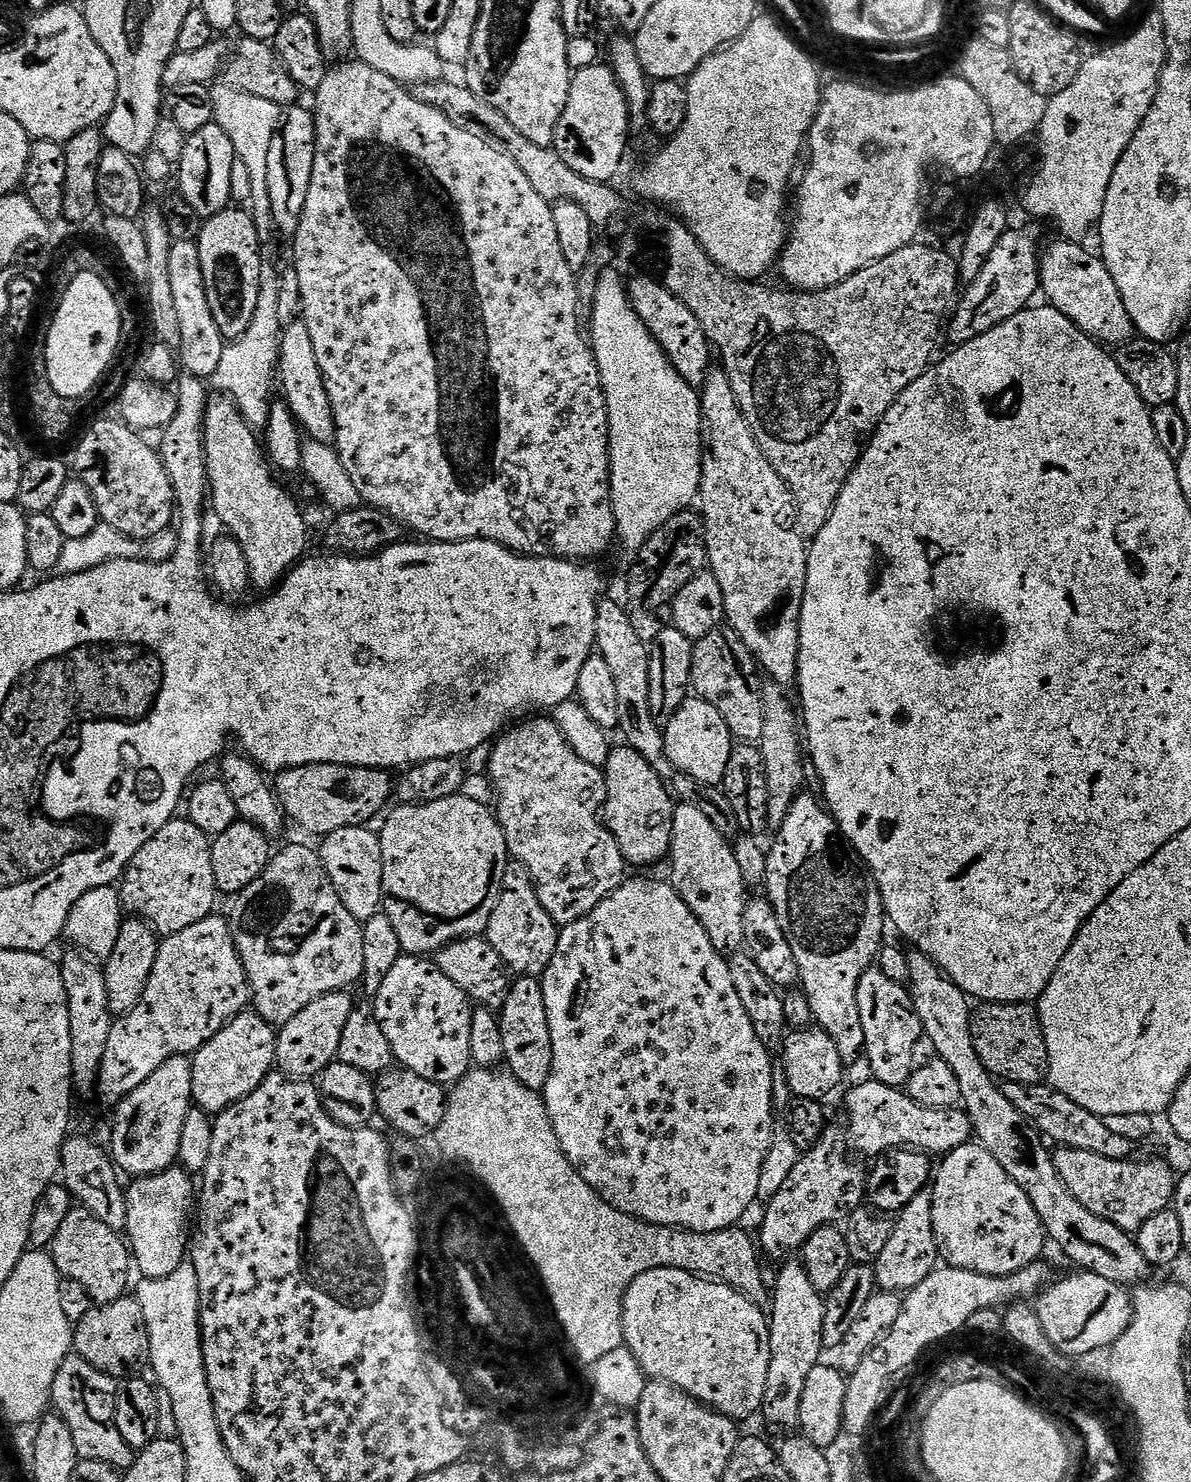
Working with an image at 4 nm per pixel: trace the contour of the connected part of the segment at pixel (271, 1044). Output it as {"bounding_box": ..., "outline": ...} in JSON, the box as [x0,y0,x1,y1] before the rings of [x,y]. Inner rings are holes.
{"bounding_box":[191,1010,277,1114],"outline":[[[245,1010],[201,1046],[191,1057],[192,1098],[195,1107],[219,1114],[243,1096],[249,1096],[273,1071],[277,1063],[277,1029],[255,1011]]]}

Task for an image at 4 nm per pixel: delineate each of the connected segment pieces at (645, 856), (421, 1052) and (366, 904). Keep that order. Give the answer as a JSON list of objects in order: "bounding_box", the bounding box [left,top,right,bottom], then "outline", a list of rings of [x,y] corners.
[{"bounding_box":[602,746,674,865],"outline":[[[631,746],[616,748],[608,756],[608,765],[603,765],[602,771],[608,783],[608,801],[602,809],[602,819],[608,826],[612,837],[618,842],[620,852],[629,865],[656,864],[669,855],[672,847],[672,813],[674,799],[668,793],[665,777],[659,776],[656,768],[644,755]]]},{"bounding_box":[374,954,473,1086],"outline":[[[411,954],[398,957],[374,999],[374,1019],[392,1047],[395,1063],[441,1086],[461,1083],[470,1071],[473,1011],[464,989],[435,962]]]},{"bounding_box":[319,826,385,922],"outline":[[[353,826],[334,830],[319,841],[320,860],[336,892],[342,898],[346,910],[358,921],[365,922],[378,912],[380,899],[385,899],[384,855],[379,835],[368,826]]]}]

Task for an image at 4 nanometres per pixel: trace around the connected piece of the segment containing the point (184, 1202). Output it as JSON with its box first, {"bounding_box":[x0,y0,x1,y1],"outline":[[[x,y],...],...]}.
{"bounding_box":[125,1168,196,1280],"outline":[[[171,1168],[168,1169],[165,1172],[161,1172],[160,1174],[156,1176],[148,1176],[148,1177],[139,1177],[136,1181],[133,1181],[132,1188],[128,1188],[127,1192],[125,1193],[126,1195],[126,1202],[127,1202],[127,1222],[125,1226],[125,1231],[126,1231],[126,1236],[128,1239],[128,1244],[133,1256],[133,1259],[138,1262],[139,1268],[142,1270],[143,1273],[141,1275],[145,1279],[151,1279],[151,1280],[157,1280],[158,1278],[164,1278],[164,1277],[169,1277],[170,1274],[174,1272],[180,1266],[182,1263],[185,1263],[187,1254],[188,1254],[188,1249],[190,1246],[190,1238],[189,1235],[186,1234],[178,1234],[180,1230],[180,1226],[184,1225],[186,1222],[186,1218],[189,1216],[191,1210],[193,1213],[194,1207],[195,1207],[195,1198],[196,1198],[196,1185],[194,1186],[193,1182],[193,1177],[184,1171],[181,1168]]]}

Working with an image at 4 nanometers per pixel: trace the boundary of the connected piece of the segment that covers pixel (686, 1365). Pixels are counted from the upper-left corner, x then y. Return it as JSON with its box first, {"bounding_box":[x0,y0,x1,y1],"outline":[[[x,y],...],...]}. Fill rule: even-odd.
{"bounding_box":[624,1268,771,1422],"outline":[[[655,1268],[649,1272],[643,1272],[639,1278],[628,1286],[628,1292],[624,1296],[624,1344],[633,1354],[646,1377],[656,1382],[672,1385],[680,1388],[695,1398],[701,1400],[709,1408],[715,1408],[723,1416],[728,1416],[737,1422],[743,1422],[747,1416],[757,1415],[763,1406],[763,1398],[766,1394],[767,1375],[770,1369],[771,1358],[771,1334],[769,1332],[769,1317],[760,1309],[761,1305],[743,1292],[732,1288],[728,1284],[721,1284],[711,1278],[697,1276],[691,1272],[683,1272],[677,1268]]]}

